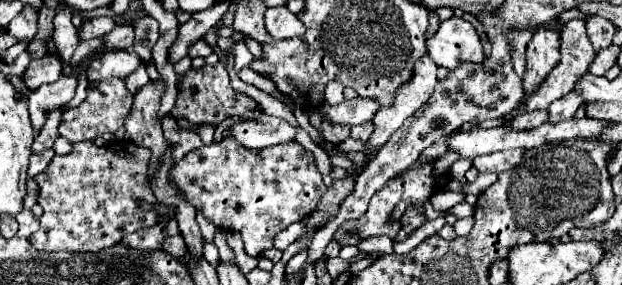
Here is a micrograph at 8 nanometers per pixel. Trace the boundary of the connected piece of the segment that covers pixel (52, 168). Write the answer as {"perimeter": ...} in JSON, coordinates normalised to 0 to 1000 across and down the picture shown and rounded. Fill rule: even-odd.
{"perimeter":[[[125,498],[106,547],[87,547],[71,604],[58,618],[64,681],[61,716],[71,730],[64,807],[48,828],[61,877],[90,884],[158,884],[190,856],[199,828],[260,779],[254,702],[238,646],[241,526],[215,512],[215,498],[180,498],[154,512],[151,498]],[[222,709],[241,709],[248,737],[228,737]]]}

